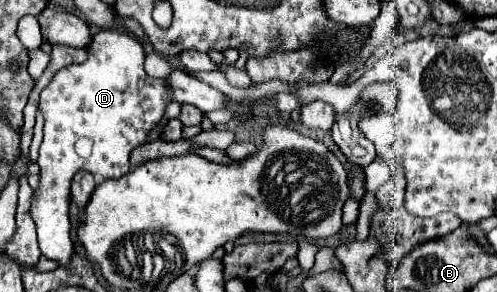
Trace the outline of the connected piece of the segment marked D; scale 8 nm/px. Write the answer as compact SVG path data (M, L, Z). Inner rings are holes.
M100 30L92 44L96 44L96 52L88 52L84 64L60 68L52 82L42 90L38 110L44 118L44 138L38 148L38 166L40 166L40 184L36 192L32 192L30 216L38 228L40 250L46 258L58 260L60 266L70 262L74 254L74 244L70 238L70 184L76 172L86 170L90 174L100 174L104 180L118 180L128 172L130 152L138 148L146 134L162 120L166 106L170 104L170 90L166 80L156 80L146 76L144 72L144 50L142 44L126 32L118 30Z

